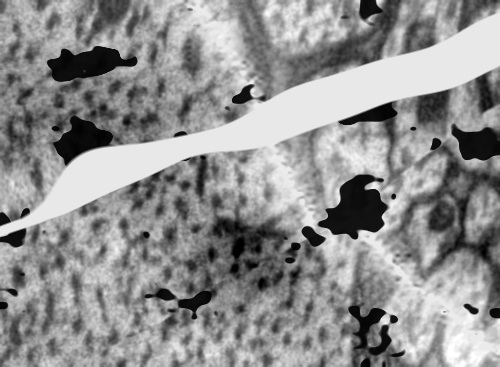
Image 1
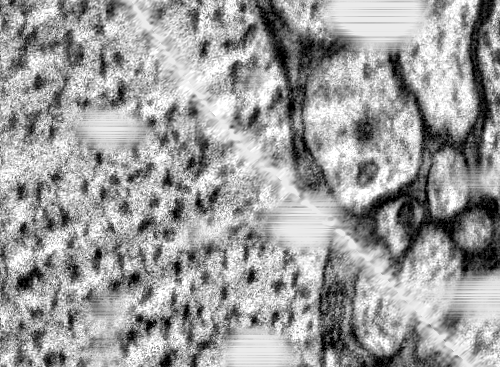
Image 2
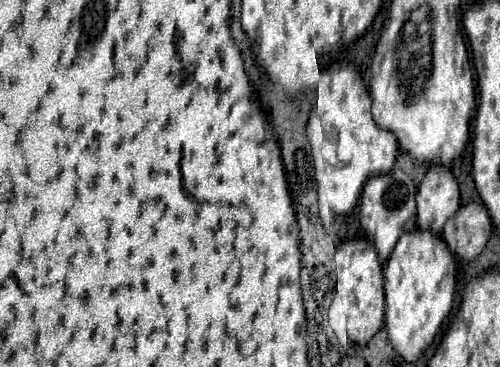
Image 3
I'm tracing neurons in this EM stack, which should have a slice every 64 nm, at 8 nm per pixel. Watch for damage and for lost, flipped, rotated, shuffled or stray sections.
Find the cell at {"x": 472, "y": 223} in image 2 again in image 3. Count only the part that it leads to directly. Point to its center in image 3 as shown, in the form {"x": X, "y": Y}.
{"x": 467, "y": 233}

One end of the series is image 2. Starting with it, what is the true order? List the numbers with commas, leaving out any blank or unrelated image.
2, 1, 3

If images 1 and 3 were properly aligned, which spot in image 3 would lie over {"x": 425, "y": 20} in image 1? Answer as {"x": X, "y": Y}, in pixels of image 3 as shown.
{"x": 419, "y": 15}

